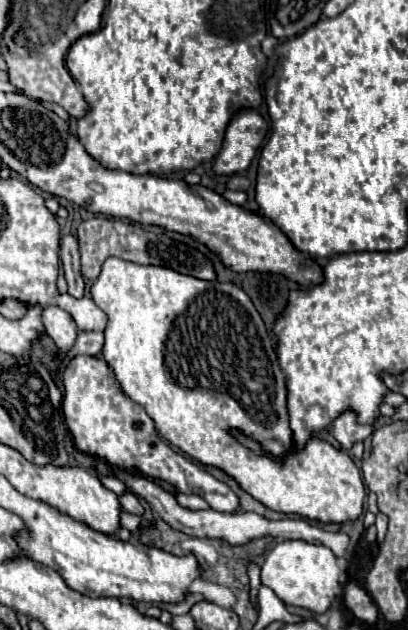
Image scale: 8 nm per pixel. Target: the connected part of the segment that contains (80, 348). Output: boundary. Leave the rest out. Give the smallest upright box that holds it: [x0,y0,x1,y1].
[70,332,104,356]

